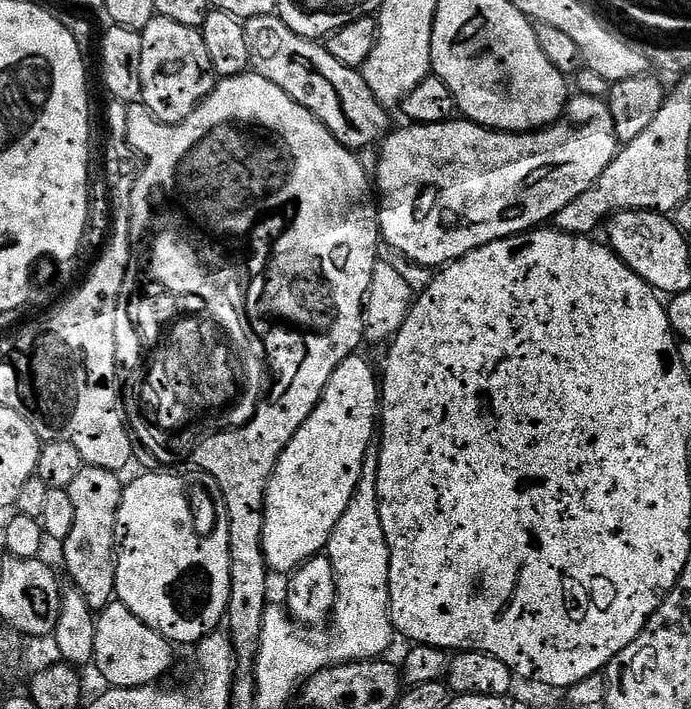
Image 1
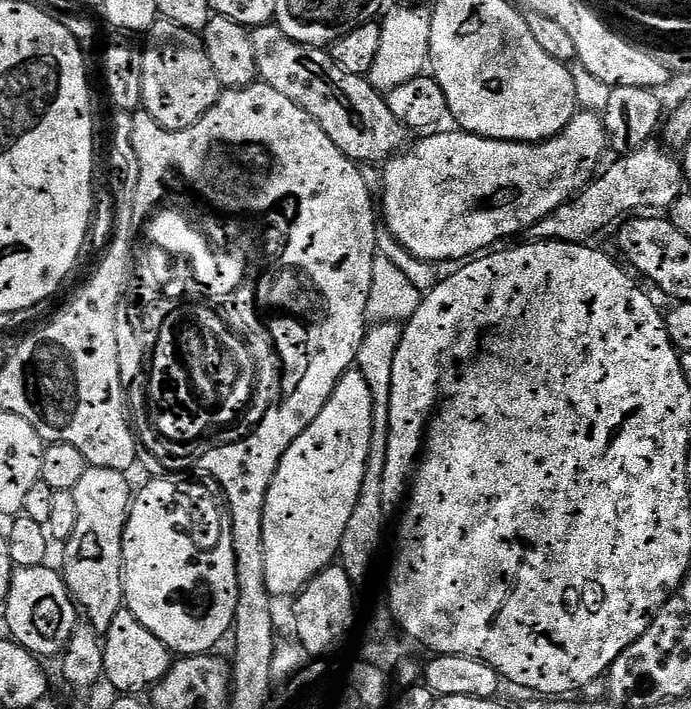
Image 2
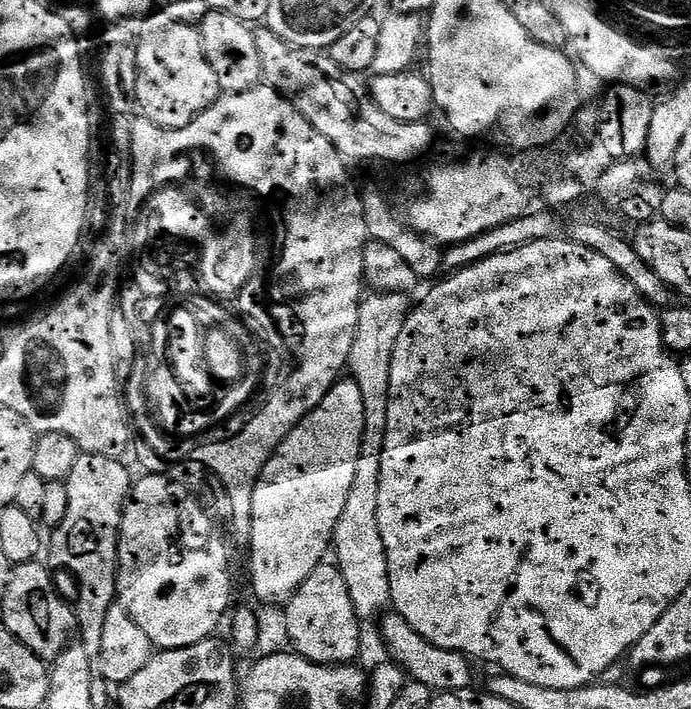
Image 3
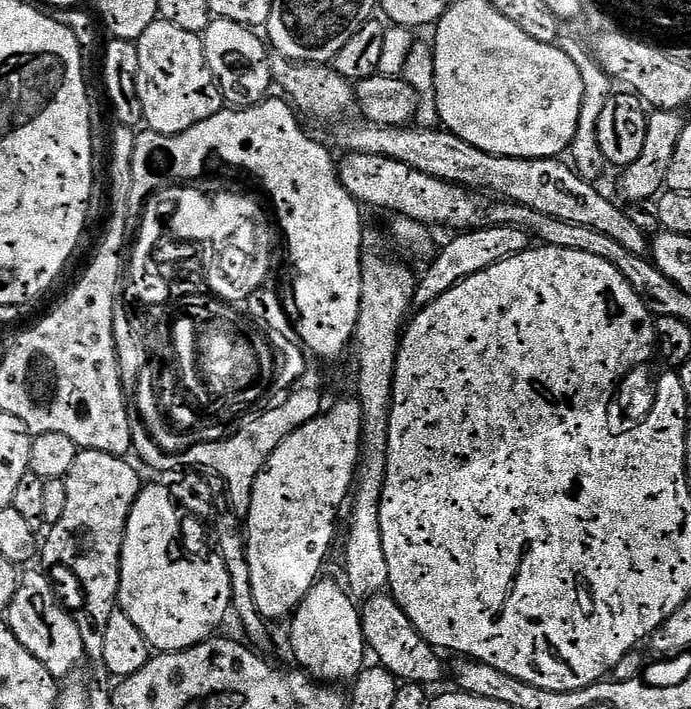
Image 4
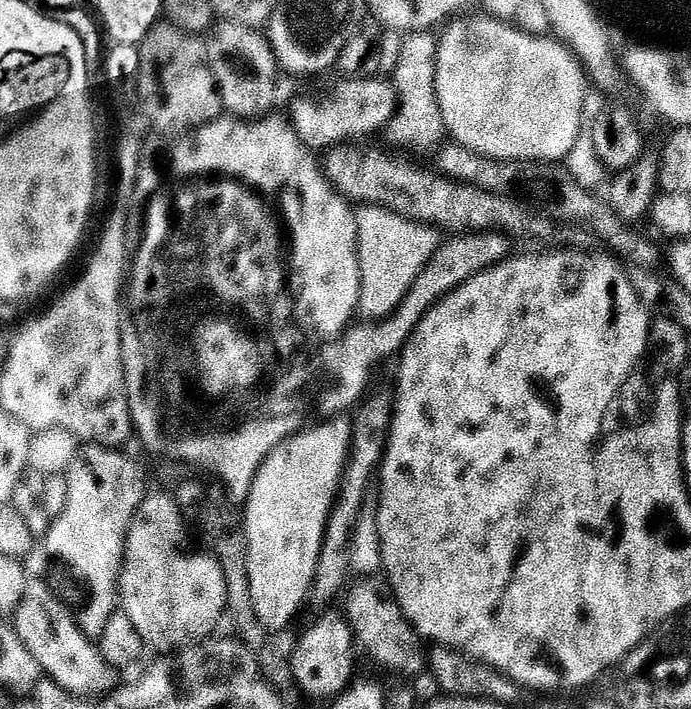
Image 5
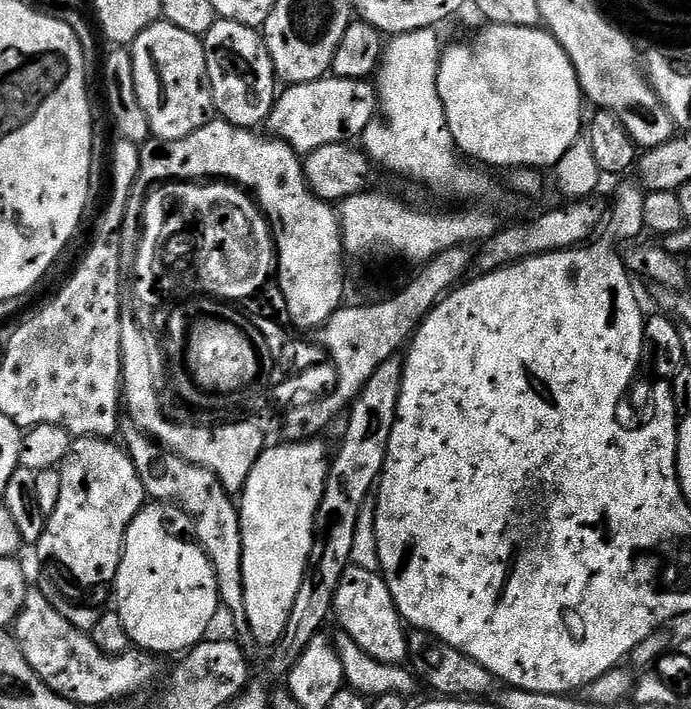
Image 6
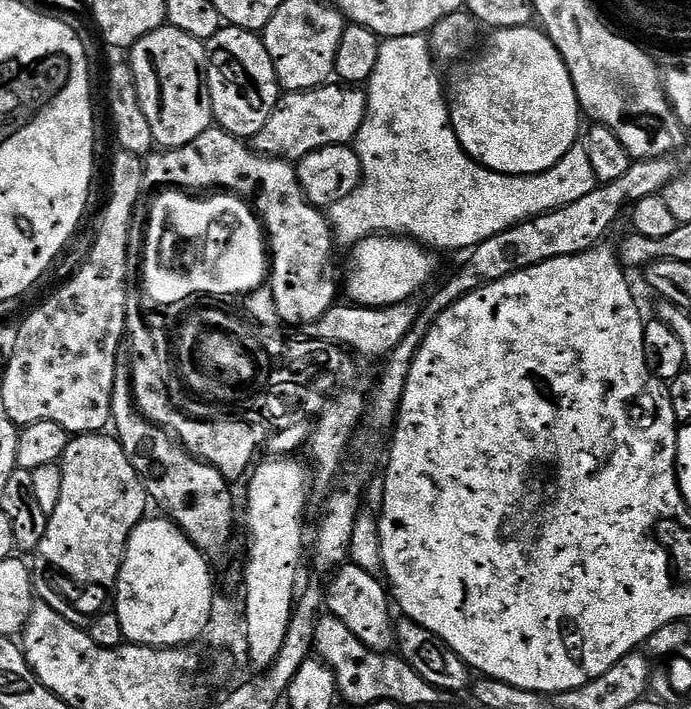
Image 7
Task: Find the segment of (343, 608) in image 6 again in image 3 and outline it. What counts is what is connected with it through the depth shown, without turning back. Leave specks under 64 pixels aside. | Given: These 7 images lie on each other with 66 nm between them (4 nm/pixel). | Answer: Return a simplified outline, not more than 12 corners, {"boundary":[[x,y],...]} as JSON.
{"boundary":[[392,610],[379,621],[388,659],[433,693],[467,692],[472,664]]}

